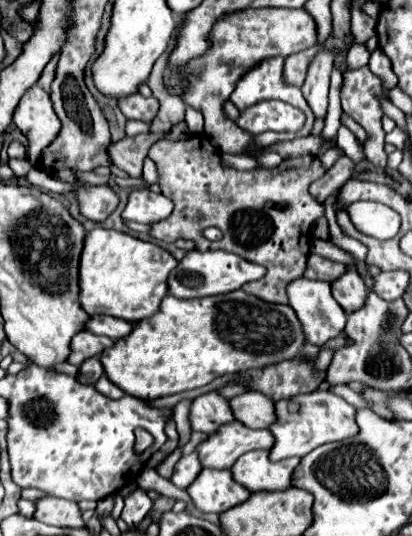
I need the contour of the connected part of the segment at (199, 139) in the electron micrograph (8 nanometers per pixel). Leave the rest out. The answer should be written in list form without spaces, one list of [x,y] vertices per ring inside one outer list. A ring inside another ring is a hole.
[[[190,135],[184,141],[158,141],[150,147],[148,157],[160,169],[160,191],[168,199],[174,201],[174,211],[168,219],[150,225],[150,235],[158,241],[174,243],[176,239],[190,239],[196,243],[196,249],[224,249],[228,253],[236,253],[252,263],[264,265],[268,269],[266,277],[246,283],[242,289],[252,293],[268,303],[286,303],[286,285],[292,279],[302,277],[306,269],[309,254],[309,233],[313,222],[324,215],[324,203],[318,203],[310,193],[309,186],[315,179],[320,179],[326,172],[317,157],[294,157],[284,159],[274,169],[254,169],[254,171],[236,171],[220,165],[218,149],[206,139],[206,135]],[[206,227],[218,227],[222,231],[220,241],[208,241],[202,231]],[[288,249],[294,249],[294,255],[288,254]]]

